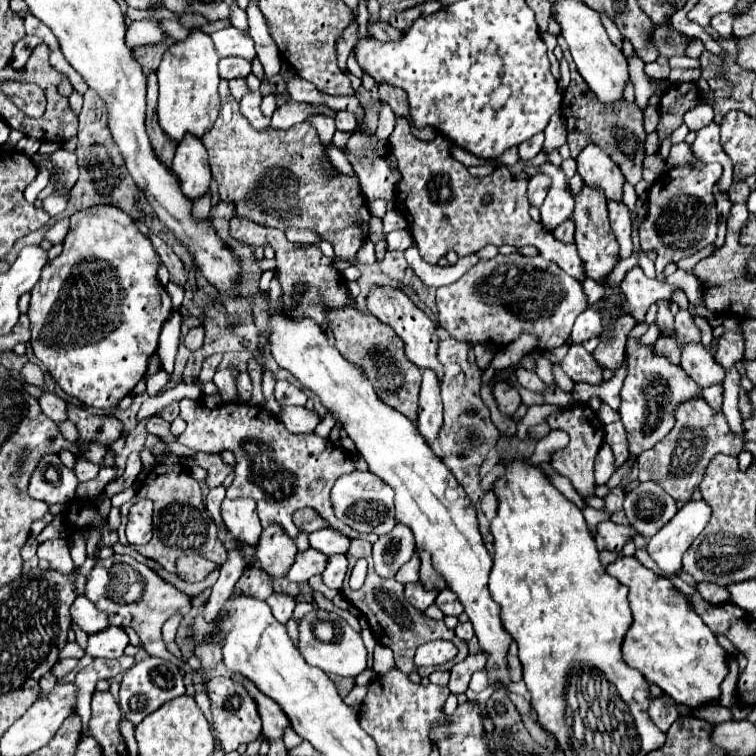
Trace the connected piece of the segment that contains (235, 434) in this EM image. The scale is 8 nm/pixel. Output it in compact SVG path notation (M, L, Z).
M182 399L180 417L188 423L188 427L178 437L178 443L202 453L232 451L236 455L236 479L226 489L226 497L252 497L258 503L262 527L280 525L294 539L300 531L296 525L292 525L292 513L300 507L312 507L322 519L330 523L332 529L338 529L346 537L370 543L378 540L379 536L374 533L362 534L350 529L332 513L330 489L336 477L356 471L352 455L340 449L332 439L322 439L316 433L288 433L276 415L264 407L254 407L248 403L224 403L208 409L202 399Z

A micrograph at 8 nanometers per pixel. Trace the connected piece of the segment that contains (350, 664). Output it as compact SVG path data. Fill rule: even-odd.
M314 609L312 613L308 613L308 615L302 619L298 631L300 631L300 653L302 653L302 657L304 657L310 665L320 667L320 669L326 671L326 673L334 673L334 675L342 675L342 677L356 677L356 675L360 675L360 673L366 669L368 651L366 651L366 647L364 647L364 643L362 643L360 633L354 631L354 629L352 629L344 619L340 619L336 613L326 613L326 611ZM318 621L336 623L336 625L340 627L340 639L338 639L336 643L334 643L334 641L332 641L332 643L322 643L320 639L316 639L316 635L314 635L314 625L316 625Z

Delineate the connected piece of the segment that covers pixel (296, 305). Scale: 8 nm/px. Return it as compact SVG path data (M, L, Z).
M234 217L230 221L230 235L238 243L246 243L250 247L266 247L270 245L276 253L276 269L274 273L278 275L280 287L282 287L282 313L290 319L304 319L310 317L320 329L326 333L328 329L328 319L326 319L326 309L336 309L344 305L352 305L354 299L348 293L348 287L344 283L342 289L342 275L332 267L332 259L328 259L318 247L314 245L300 245L300 243L290 243L280 229L268 229L262 225L252 225L252 221L244 221Z

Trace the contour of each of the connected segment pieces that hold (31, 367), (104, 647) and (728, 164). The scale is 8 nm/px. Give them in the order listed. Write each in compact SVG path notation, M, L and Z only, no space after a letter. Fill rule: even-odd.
M26 363L26 365L22 367L20 375L22 375L22 379L24 379L26 383L30 383L30 385L38 385L38 387L44 385L44 375L42 375L40 367L34 365L34 363Z
M112 627L106 629L104 633L96 633L88 639L88 649L86 653L94 657L106 657L106 659L116 659L122 657L124 649L128 647L128 635L124 633L122 627Z
M710 123L696 133L696 141L692 143L692 155L704 165L722 165L723 173L717 184L720 191L728 193L733 181L733 164L720 145L720 127L716 123Z

